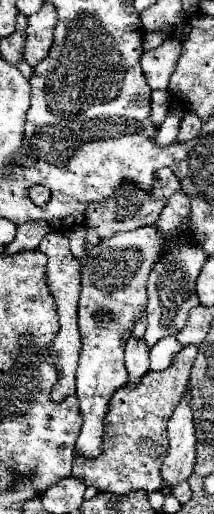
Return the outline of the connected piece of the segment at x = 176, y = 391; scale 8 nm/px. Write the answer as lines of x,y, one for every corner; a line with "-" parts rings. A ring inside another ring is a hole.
186,346
164,372
146,372
144,380
136,386
126,384
120,388
110,404
104,420
104,452
96,460
74,458
72,474
84,478
88,486
96,486
100,492
128,494
132,490
160,490
160,466
168,454
166,424
178,406
184,390
188,388
190,368
196,360
196,346

